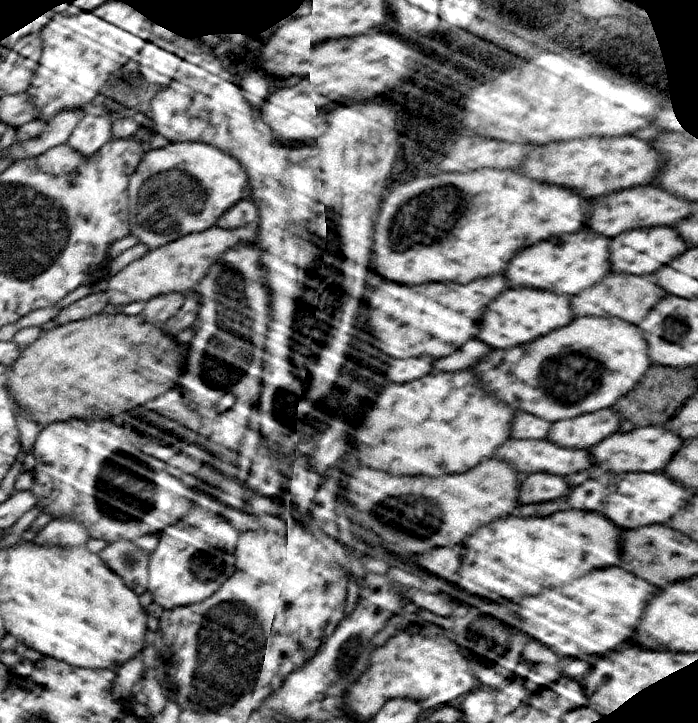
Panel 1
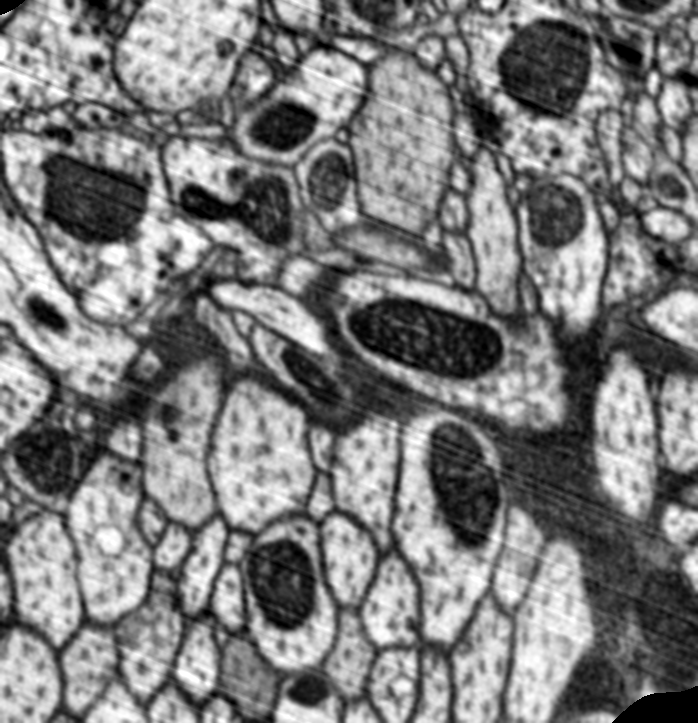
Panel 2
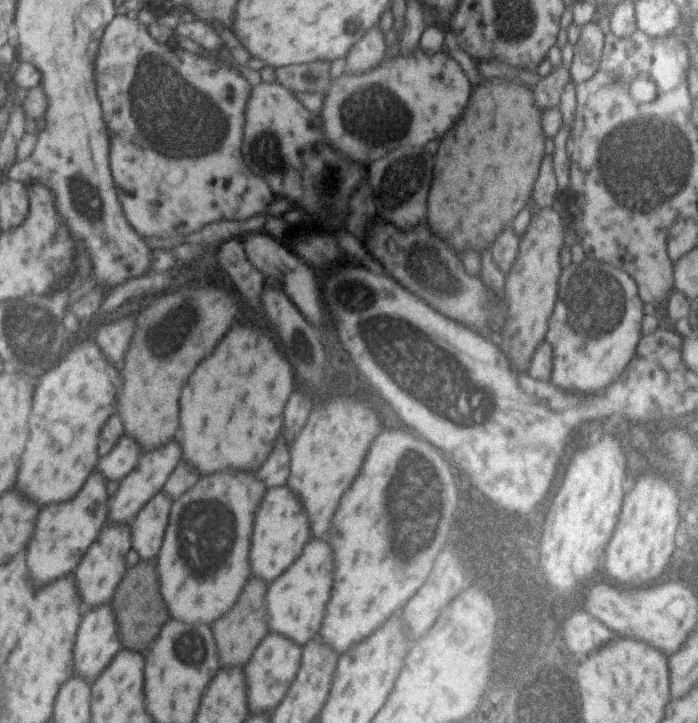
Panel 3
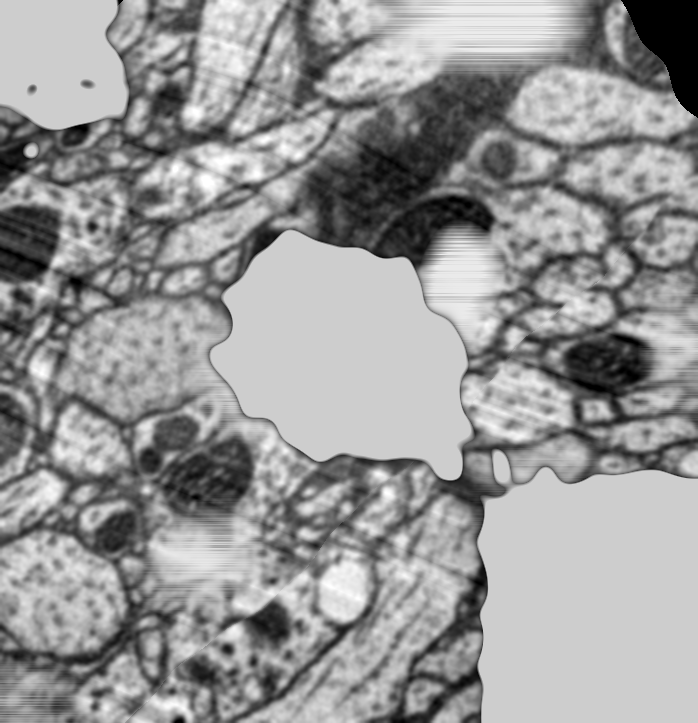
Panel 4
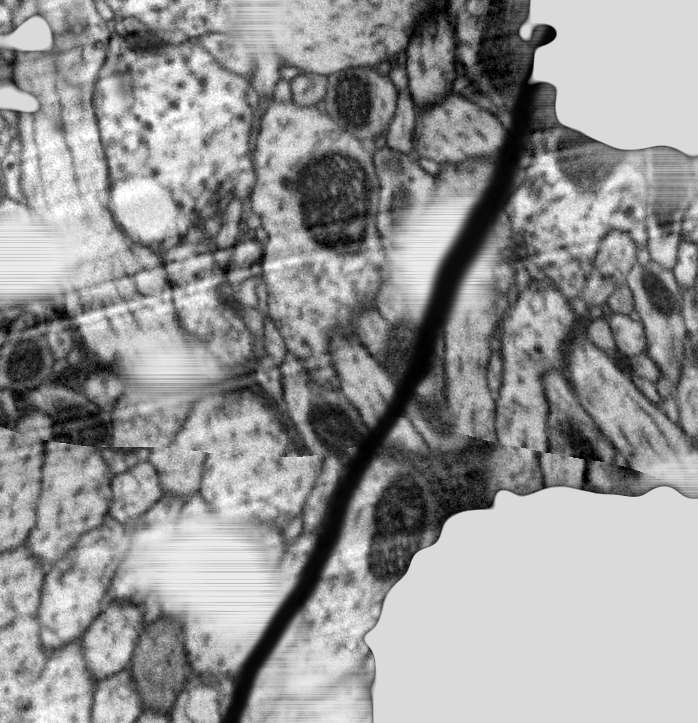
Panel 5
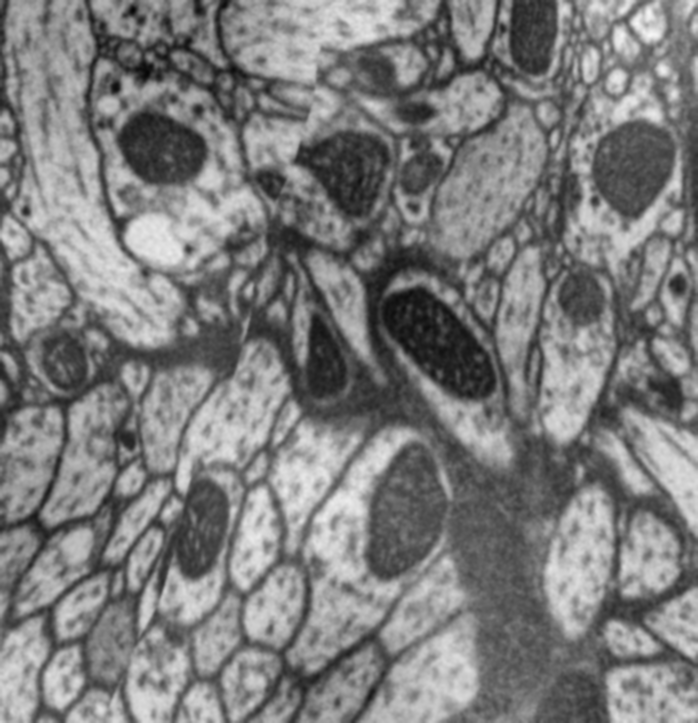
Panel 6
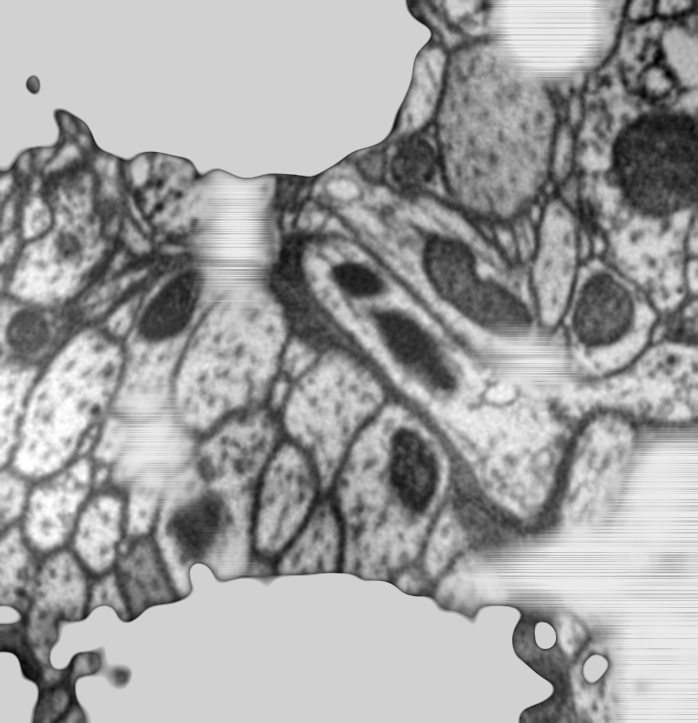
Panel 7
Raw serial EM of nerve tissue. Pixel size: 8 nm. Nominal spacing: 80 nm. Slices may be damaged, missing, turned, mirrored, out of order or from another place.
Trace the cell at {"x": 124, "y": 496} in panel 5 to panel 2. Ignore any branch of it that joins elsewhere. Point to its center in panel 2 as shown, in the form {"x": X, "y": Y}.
{"x": 171, "y": 553}

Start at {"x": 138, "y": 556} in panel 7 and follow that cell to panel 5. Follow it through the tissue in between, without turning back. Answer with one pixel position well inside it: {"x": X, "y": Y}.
{"x": 162, "y": 666}

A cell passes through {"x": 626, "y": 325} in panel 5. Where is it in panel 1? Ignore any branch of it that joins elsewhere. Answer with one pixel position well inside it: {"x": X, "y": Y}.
{"x": 159, "y": 62}

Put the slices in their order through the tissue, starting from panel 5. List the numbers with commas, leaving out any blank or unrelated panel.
5, 4, 6, 2, 3, 1, 7

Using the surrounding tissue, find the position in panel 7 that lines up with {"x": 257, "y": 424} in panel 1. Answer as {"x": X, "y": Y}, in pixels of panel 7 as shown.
{"x": 366, "y": 249}

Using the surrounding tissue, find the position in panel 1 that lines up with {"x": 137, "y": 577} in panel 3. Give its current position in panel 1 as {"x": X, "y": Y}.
{"x": 645, "y": 413}

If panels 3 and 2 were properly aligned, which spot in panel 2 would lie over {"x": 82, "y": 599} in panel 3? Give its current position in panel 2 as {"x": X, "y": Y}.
{"x": 192, "y": 683}

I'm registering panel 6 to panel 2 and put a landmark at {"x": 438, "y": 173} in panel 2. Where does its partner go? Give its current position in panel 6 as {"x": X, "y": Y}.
{"x": 509, "y": 205}

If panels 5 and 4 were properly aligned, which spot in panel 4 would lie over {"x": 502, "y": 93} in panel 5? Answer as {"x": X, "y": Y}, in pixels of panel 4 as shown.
{"x": 31, "y": 418}

